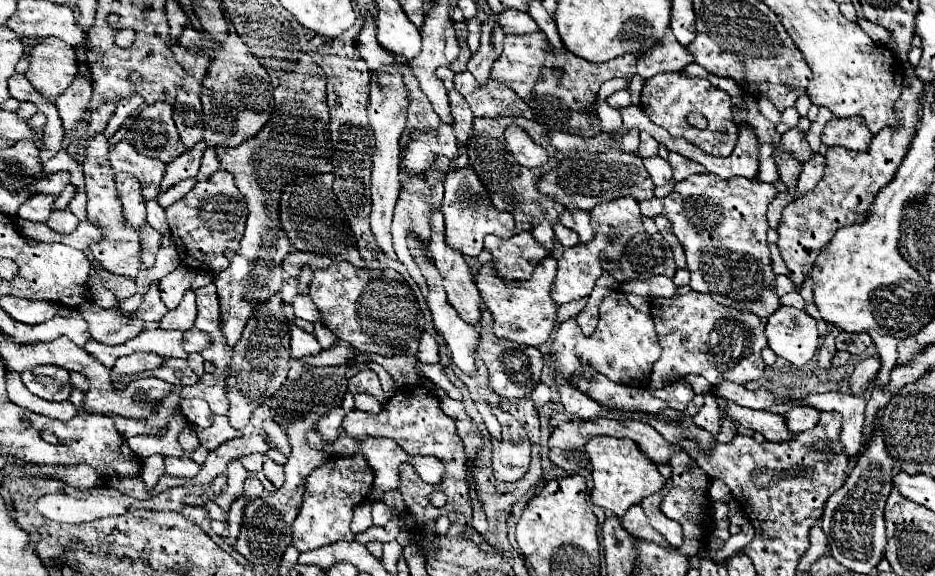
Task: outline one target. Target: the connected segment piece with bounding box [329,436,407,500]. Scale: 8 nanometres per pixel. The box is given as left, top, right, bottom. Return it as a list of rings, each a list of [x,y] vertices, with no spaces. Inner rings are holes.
[[[339,436],[331,444],[329,456],[355,456],[361,454],[369,466],[375,470],[375,486],[371,500],[377,500],[381,492],[399,486],[399,464],[407,462],[407,454],[399,448],[397,442],[389,438],[365,436],[363,440],[353,440],[351,436]]]

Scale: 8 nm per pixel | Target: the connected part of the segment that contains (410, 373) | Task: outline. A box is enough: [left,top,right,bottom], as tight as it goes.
[367,354,423,386]

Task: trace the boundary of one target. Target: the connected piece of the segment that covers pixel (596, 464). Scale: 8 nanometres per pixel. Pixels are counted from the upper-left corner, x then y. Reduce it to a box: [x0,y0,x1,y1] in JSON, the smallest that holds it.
[585,436,665,516]

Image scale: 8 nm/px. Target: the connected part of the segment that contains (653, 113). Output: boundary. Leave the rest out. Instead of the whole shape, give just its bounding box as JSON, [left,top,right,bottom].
[641,72,739,156]

